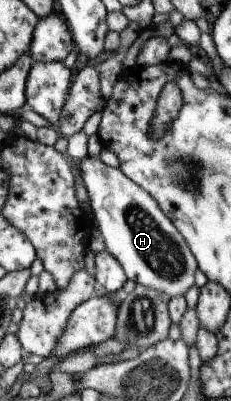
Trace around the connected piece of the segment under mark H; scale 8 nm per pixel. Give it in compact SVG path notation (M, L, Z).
M87 156L80 163L91 208L90 218L96 221L105 251L118 261L125 277L134 284L167 294L169 298L184 295L194 284L197 266L184 239L162 214L154 199L120 168L112 169L104 165L98 156Z

